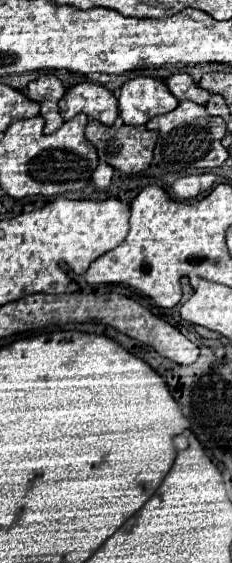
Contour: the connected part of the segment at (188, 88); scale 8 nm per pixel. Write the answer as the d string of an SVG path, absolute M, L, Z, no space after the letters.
M171 74L167 78L167 88L177 96L177 100L191 100L197 104L207 104L211 94L197 86L189 74Z

